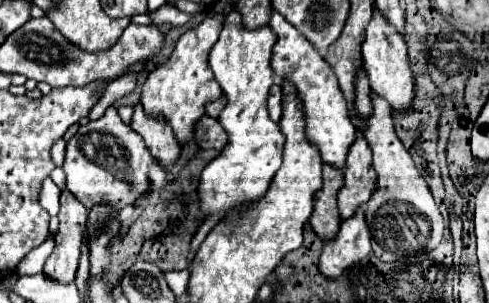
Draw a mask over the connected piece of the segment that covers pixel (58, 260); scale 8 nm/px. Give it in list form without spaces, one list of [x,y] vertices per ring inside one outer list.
[[[62,190],[56,246],[44,264],[44,272],[50,278],[58,282],[74,282],[74,274],[78,270],[78,258],[84,242],[86,216],[88,210],[82,206],[82,202],[78,202],[78,198],[74,198],[68,190]]]

